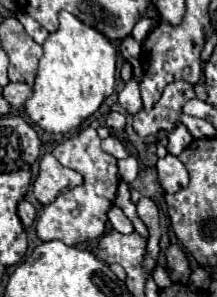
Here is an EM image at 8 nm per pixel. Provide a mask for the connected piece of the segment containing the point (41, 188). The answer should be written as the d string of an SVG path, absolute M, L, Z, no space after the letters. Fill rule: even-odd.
M46 154L40 160L40 174L34 180L34 196L46 206L54 202L62 192L82 184L82 176L66 166L62 166L52 154Z

